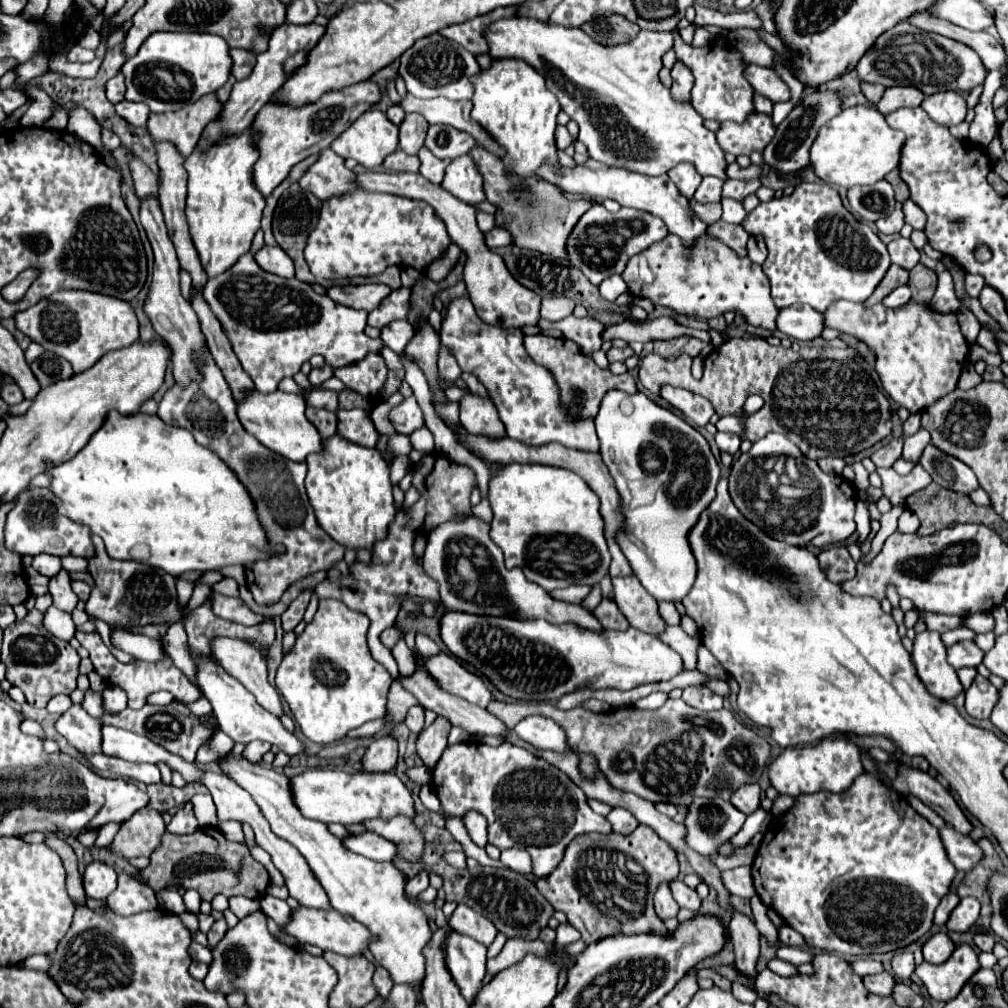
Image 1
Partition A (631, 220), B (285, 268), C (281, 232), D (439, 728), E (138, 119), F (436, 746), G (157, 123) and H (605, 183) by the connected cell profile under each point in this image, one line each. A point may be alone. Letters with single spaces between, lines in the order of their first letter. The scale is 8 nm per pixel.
A
B
C
D F
E
G
H

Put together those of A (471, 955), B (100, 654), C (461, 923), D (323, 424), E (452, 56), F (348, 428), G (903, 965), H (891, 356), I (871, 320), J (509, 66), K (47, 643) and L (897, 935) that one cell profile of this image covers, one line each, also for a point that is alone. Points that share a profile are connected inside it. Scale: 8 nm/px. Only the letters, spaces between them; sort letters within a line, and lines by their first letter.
A
B
C
D
E
F
G
H I
J
K
L

